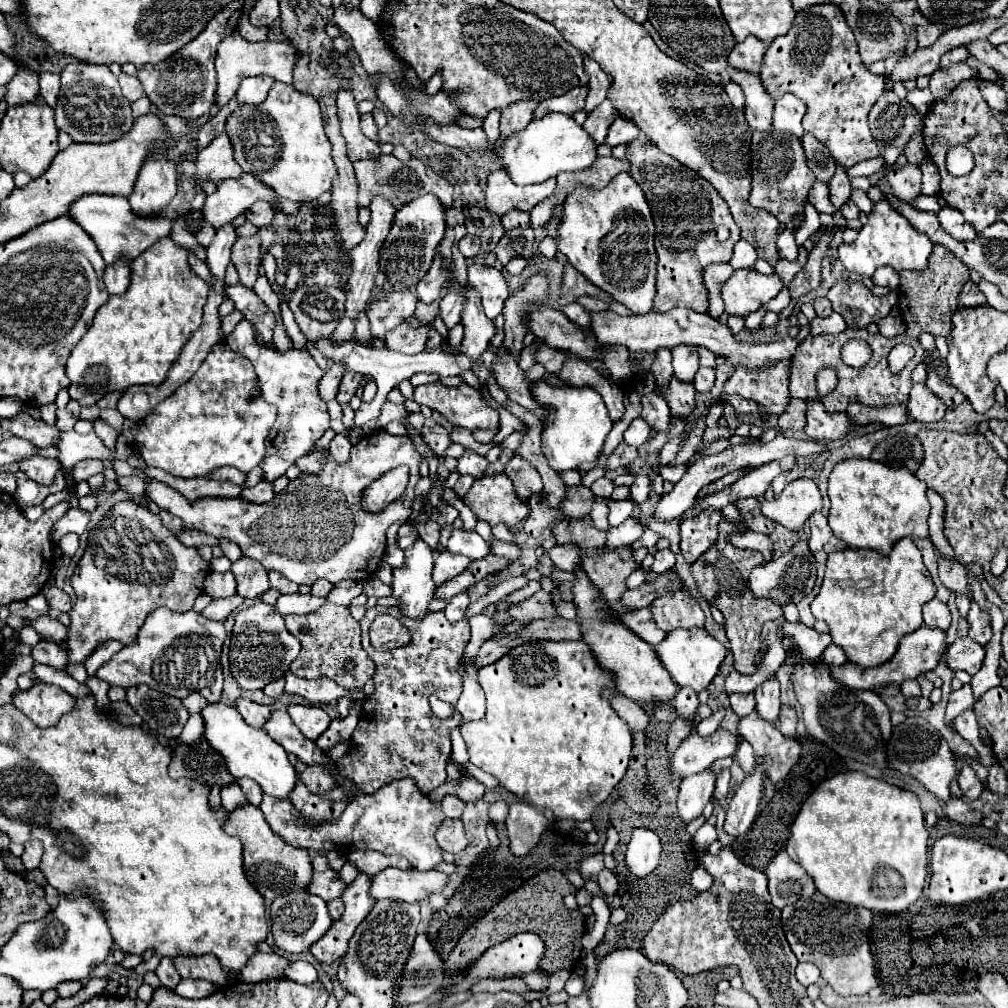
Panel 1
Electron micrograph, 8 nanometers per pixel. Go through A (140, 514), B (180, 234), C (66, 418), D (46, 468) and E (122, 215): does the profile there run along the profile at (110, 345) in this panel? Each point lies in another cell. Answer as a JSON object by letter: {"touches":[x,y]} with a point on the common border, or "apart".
{"A":"apart","B":{"touches":[178,243]},"C":{"touches":[77,401]},"D":"apart","E":{"touches":[150,245]}}

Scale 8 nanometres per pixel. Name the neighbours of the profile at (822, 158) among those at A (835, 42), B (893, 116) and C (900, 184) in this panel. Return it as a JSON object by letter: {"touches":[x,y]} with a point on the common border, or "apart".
{"A":{"touches":[823,145]},"B":"apart","C":"apart"}

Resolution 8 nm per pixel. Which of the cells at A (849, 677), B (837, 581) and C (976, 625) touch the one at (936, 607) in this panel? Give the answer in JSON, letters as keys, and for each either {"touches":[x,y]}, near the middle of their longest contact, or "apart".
{"A":{"touches":[934,627]},"B":{"touches":[922,609]},"C":"apart"}

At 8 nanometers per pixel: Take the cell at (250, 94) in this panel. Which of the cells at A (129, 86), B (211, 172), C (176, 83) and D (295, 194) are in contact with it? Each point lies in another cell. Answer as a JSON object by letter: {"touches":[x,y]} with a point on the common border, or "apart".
{"A":"apart","B":"apart","C":"apart","D":{"touches":[259,102]}}

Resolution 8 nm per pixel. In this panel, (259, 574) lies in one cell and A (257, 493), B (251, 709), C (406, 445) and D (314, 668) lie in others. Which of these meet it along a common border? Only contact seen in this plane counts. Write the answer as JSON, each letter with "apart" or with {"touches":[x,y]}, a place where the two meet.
{"A":"apart","B":"apart","C":{"touches":[257,561]},"D":"apart"}

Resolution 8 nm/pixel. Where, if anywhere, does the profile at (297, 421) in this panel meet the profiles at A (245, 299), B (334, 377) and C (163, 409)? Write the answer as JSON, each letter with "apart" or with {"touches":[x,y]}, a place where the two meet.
{"A":{"touches":[251,325]},"B":{"touches":[318,389]},"C":{"touches":[258,394]}}

